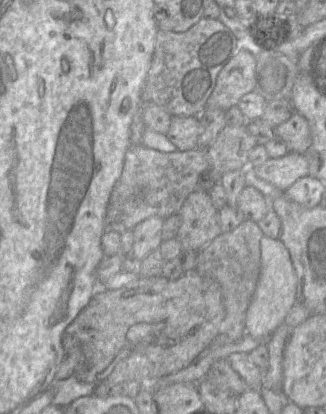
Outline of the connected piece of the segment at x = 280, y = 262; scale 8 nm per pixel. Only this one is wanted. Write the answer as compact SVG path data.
M263 236L261 246L260 277L246 314L246 332L255 340L269 338L284 322L297 301L297 277L286 246L279 238Z

